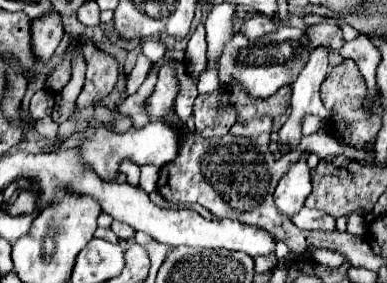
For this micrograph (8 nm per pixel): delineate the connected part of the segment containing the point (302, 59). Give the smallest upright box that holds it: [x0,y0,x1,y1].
[219,26,315,96]

